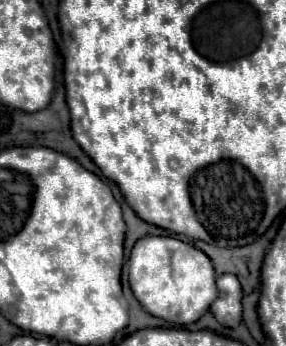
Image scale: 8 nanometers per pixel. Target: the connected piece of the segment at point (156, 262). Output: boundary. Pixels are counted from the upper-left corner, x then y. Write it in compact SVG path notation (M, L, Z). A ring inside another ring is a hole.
M143 237L133 247L133 267L129 257L129 285L137 301L155 317L175 325L195 323L217 297L215 271L211 259L197 247L177 237Z

